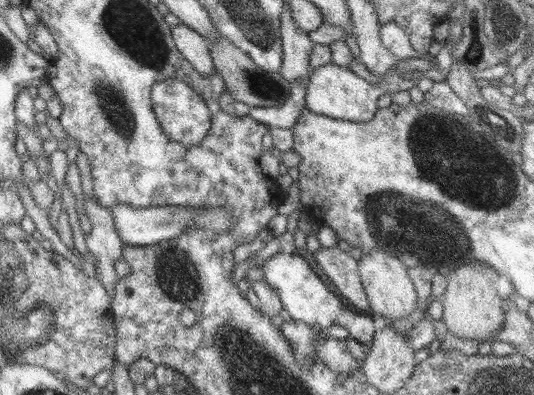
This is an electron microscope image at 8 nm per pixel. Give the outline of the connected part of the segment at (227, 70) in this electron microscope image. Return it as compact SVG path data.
M219 34L215 36L213 42L208 42L208 45L209 57L211 57L214 71L223 81L224 92L232 99L247 105L249 108L273 107L285 102L289 94L289 86L277 72L262 71L241 50Z

